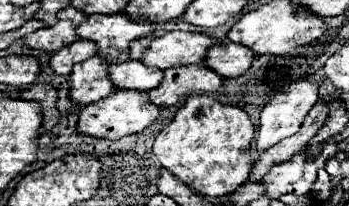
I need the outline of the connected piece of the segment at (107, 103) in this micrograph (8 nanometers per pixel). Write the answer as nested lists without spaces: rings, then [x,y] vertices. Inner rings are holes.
[[[123,89],[117,91],[97,103],[85,105],[81,109],[79,115],[79,123],[77,123],[77,131],[91,135],[91,137],[103,137],[103,139],[121,139],[133,133],[143,131],[145,127],[153,125],[153,121],[157,121],[157,117],[161,115],[161,105],[151,105],[151,101],[147,101],[147,91],[133,91],[133,89]]]

